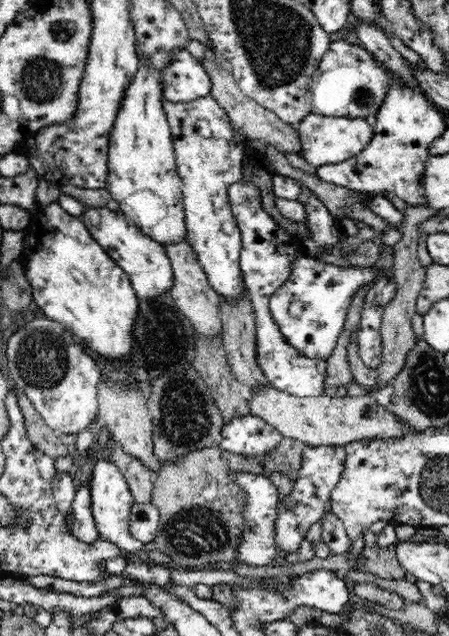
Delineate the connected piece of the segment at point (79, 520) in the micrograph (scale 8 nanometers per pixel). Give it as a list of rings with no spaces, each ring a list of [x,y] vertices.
[[[88,479],[76,491],[71,513],[65,515],[70,530],[85,543],[93,543],[99,538],[99,532],[95,526],[94,517],[91,511],[91,480]]]

